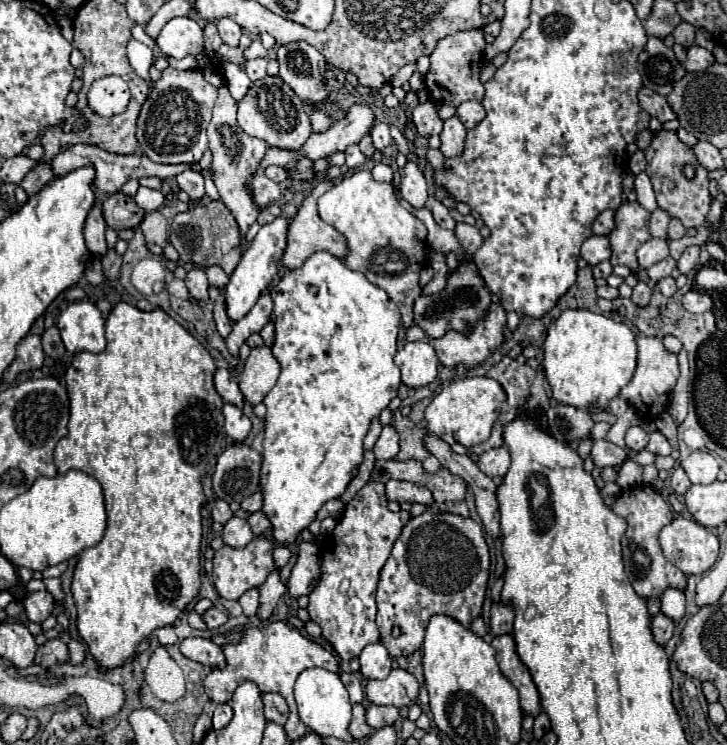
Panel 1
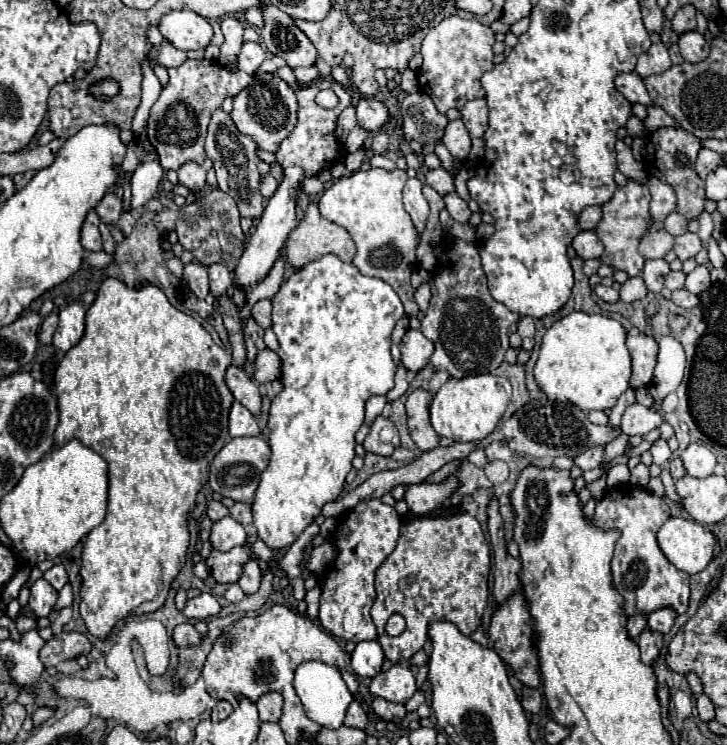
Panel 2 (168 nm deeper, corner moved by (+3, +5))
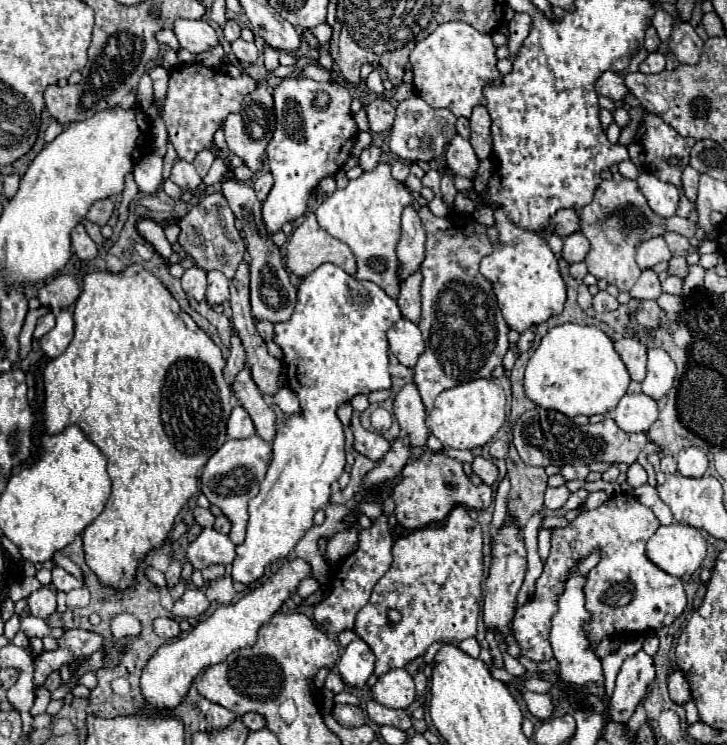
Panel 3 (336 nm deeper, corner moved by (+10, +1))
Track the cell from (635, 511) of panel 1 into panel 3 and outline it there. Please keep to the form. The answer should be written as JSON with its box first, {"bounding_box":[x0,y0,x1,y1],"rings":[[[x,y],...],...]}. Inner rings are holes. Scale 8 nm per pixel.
{"bounding_box":[512,494,686,662],"rings":[[[620,494],[608,498],[596,510],[578,514],[568,526],[552,528],[550,556],[544,564],[542,576],[536,580],[532,602],[518,608],[512,620],[512,632],[516,634],[522,656],[532,662],[546,662],[554,656],[548,642],[548,630],[552,616],[558,610],[558,596],[564,592],[564,582],[568,580],[568,574],[576,570],[578,560],[588,558],[596,548],[600,550],[600,562],[588,572],[584,584],[586,610],[592,616],[584,622],[588,640],[600,644],[606,636],[642,634],[670,626],[684,612],[686,594],[682,580],[654,566],[644,552],[646,540],[658,530],[658,526],[660,522],[650,508],[642,506],[632,494]]]}

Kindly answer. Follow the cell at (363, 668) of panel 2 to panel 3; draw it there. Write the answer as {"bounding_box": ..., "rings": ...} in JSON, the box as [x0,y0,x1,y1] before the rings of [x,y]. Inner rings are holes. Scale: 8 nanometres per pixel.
{"bounding_box":[338,638,374,686],"rings":[[[360,638],[350,642],[338,660],[338,672],[346,686],[364,686],[374,672],[374,654]]]}

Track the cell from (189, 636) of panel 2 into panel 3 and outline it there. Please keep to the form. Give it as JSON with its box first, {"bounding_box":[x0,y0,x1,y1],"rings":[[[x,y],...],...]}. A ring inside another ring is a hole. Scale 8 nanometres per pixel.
{"bounding_box":[154,616,180,640],"rings":[[[162,616],[162,618],[154,620],[154,632],[164,640],[172,640],[172,638],[176,638],[180,634],[180,626],[178,626],[178,622],[174,618],[164,618]]]}

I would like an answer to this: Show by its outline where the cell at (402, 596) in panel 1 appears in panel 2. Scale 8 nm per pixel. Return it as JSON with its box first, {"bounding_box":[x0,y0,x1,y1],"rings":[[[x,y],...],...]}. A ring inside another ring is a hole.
{"bounding_box":[371,512,491,664],"rings":[[[461,512],[461,514],[453,514],[449,518],[413,516],[413,518],[405,520],[401,524],[401,534],[399,534],[399,542],[397,542],[395,550],[387,556],[387,560],[383,562],[383,566],[377,570],[377,576],[375,576],[377,598],[371,608],[371,618],[377,626],[379,644],[383,646],[385,656],[393,664],[407,662],[427,642],[427,626],[433,620],[453,622],[465,636],[471,636],[475,632],[475,628],[481,624],[481,616],[483,616],[487,600],[489,600],[489,588],[487,588],[489,564],[491,564],[489,544],[485,540],[481,524],[471,514]],[[393,614],[401,614],[407,622],[405,632],[399,636],[385,634],[385,624],[387,624],[389,616],[393,616]]]}

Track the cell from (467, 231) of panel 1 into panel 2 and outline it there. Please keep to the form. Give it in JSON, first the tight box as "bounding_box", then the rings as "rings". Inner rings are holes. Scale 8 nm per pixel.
{"bounding_box":[443,192,471,222],"rings":[[[455,192],[447,194],[443,200],[445,200],[447,210],[449,210],[449,214],[451,214],[451,218],[453,218],[455,222],[469,222],[471,210],[467,208],[467,202],[463,202]]]}

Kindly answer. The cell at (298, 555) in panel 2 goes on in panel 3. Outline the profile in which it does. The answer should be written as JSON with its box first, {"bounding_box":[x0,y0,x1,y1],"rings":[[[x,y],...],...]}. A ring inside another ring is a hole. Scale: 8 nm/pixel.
{"bounding_box":[202,436,272,544],"rings":[[[260,436],[252,438],[242,438],[242,440],[226,440],[206,462],[202,470],[202,494],[210,500],[210,504],[218,506],[222,514],[232,522],[230,538],[234,544],[244,542],[244,530],[248,522],[248,500],[258,494],[258,486],[268,470],[268,460],[270,460],[272,448],[268,442],[264,442]]]}

